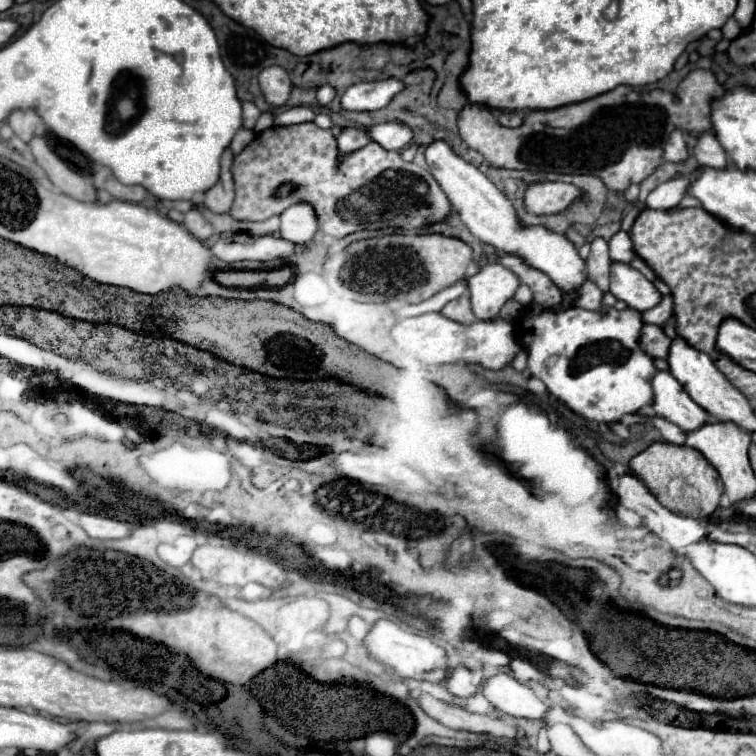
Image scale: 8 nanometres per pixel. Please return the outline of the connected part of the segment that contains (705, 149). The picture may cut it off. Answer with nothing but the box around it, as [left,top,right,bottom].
[695,133,729,169]

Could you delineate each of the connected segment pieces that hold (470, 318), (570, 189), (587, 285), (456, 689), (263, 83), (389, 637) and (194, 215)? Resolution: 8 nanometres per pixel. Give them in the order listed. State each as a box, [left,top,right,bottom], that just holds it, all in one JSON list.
[[441,295,477,325],[523,181,585,215],[571,279,603,309],[445,667,475,697],[259,67,291,107],[365,619,447,677],[183,211,215,241]]

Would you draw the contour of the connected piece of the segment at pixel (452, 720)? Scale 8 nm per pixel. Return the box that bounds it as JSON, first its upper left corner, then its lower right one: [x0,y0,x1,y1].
[411,691,515,737]

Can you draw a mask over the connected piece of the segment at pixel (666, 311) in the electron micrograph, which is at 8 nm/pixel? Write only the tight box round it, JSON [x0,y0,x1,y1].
[643,299,673,325]

